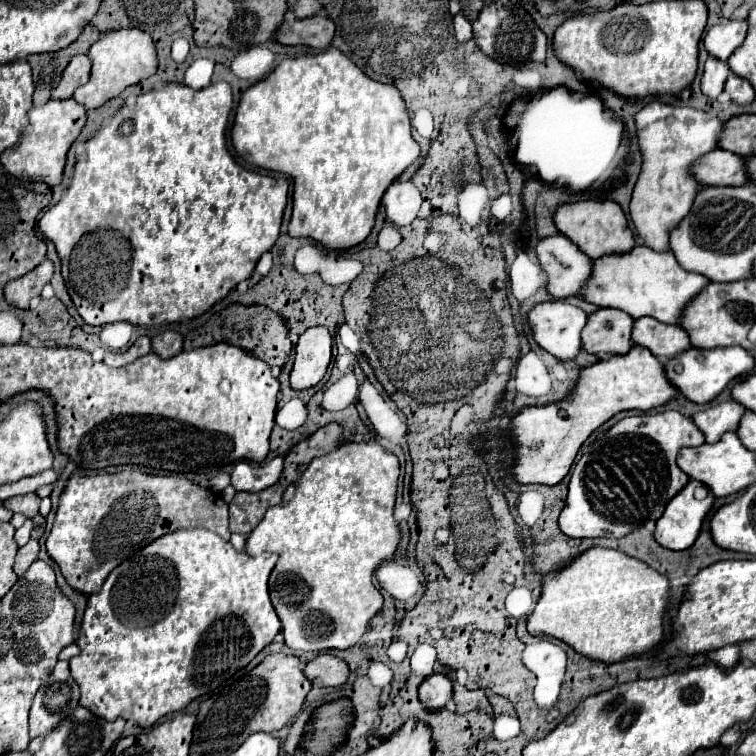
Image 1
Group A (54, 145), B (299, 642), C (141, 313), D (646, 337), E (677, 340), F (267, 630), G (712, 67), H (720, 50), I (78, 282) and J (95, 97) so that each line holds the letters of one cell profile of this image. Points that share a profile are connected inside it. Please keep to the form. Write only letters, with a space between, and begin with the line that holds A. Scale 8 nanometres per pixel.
A
B
C I
D E
F
G
H
J

